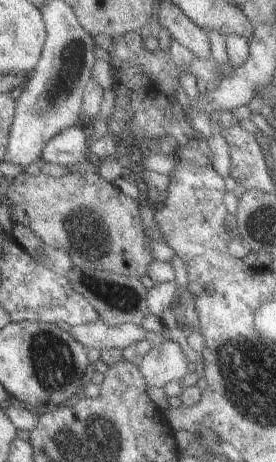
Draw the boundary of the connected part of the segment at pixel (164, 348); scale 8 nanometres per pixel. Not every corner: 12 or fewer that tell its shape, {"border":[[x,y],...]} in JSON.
{"border":[[176,342],[151,345],[136,367],[146,386],[188,372]]}

